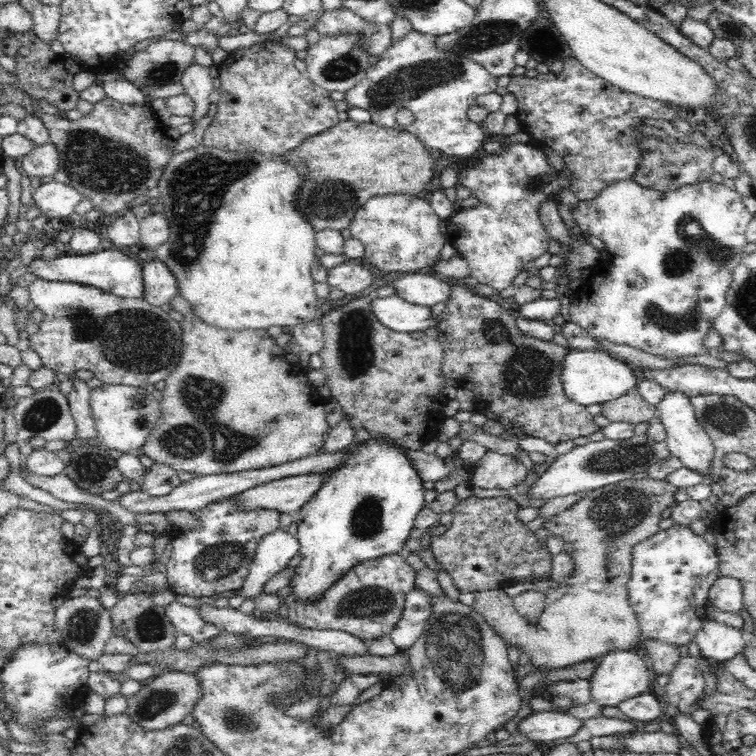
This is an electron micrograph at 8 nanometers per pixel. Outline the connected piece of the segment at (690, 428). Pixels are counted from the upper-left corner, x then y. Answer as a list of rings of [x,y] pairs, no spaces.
[[[668,391],[657,405],[657,411],[657,419],[661,421],[667,432],[665,443],[668,450],[672,455],[680,459],[686,469],[694,470],[700,475],[704,475],[706,478],[704,478],[703,484],[709,486],[711,484],[711,475],[713,474],[712,458],[714,447],[709,434],[696,419],[696,412],[691,398],[686,393]]]

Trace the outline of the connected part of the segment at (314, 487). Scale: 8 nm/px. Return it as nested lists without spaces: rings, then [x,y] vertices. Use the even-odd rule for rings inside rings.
[[[322,474],[288,476],[231,496],[239,508],[270,509],[294,514],[320,490]]]

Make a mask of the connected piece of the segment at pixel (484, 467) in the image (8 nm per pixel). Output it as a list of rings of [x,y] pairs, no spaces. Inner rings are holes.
[[[490,449],[473,467],[470,486],[484,490],[492,488],[508,490],[510,486],[520,484],[529,473],[514,455],[498,454]]]

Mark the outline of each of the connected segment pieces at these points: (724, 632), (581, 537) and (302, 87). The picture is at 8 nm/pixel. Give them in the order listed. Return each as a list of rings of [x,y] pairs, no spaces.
[[[707,620],[696,633],[695,641],[704,659],[727,661],[744,650],[748,635],[742,630]]]
[[[624,480],[623,482],[607,485],[584,495],[576,504],[568,507],[564,512],[550,517],[544,528],[560,536],[564,540],[561,552],[569,552],[575,560],[574,574],[563,580],[558,587],[550,588],[545,597],[545,608],[540,621],[530,625],[519,616],[513,603],[513,598],[500,589],[475,593],[472,607],[488,622],[496,634],[504,640],[506,646],[516,646],[522,652],[530,654],[529,668],[550,671],[553,668],[571,667],[582,661],[598,658],[607,652],[640,650],[639,643],[643,637],[640,624],[630,604],[628,596],[628,580],[632,570],[632,548],[654,536],[660,531],[662,511],[669,507],[674,500],[676,487],[665,481]]]
[[[272,37],[263,43],[256,43],[249,47],[236,49],[232,51],[227,56],[227,59],[222,61],[218,65],[220,79],[220,87],[218,88],[220,92],[220,99],[217,102],[217,112],[211,124],[205,130],[204,137],[202,140],[202,145],[212,146],[214,148],[227,149],[229,152],[238,152],[241,149],[255,149],[256,152],[262,153],[285,153],[290,149],[296,148],[304,140],[321,134],[321,132],[327,131],[328,128],[332,128],[335,124],[340,122],[338,118],[338,110],[336,109],[336,101],[333,101],[330,97],[329,91],[316,86],[306,75],[306,73],[299,72],[296,67],[294,67],[294,60],[296,60],[296,51],[292,49],[287,49],[282,45],[278,44],[278,40],[281,37]]]

